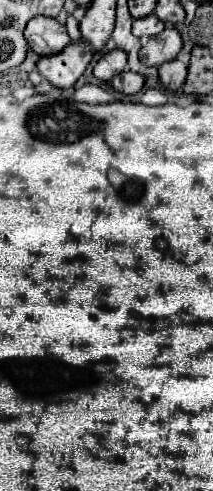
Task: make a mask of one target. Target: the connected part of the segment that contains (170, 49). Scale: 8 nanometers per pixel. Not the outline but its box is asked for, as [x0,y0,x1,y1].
[140,26,182,66]

